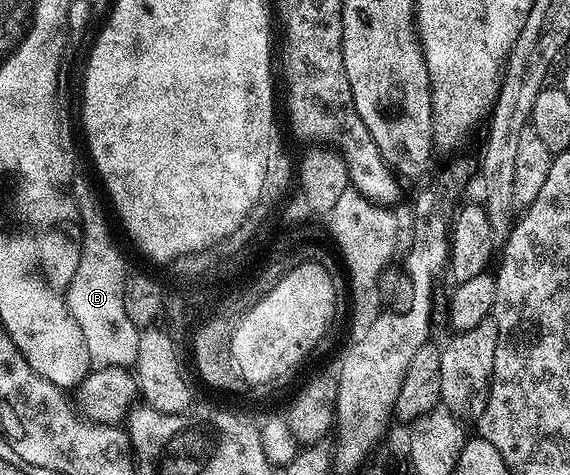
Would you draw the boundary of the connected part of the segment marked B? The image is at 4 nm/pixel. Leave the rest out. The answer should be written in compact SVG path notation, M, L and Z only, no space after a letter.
M81 181L73 184L72 194L78 205L82 256L66 291L70 316L74 318L76 325L80 325L80 333L84 333L84 345L88 345L90 361L95 368L133 368L137 339L136 325L132 325L132 321L128 321L127 315L124 314L124 292L128 278L126 263L110 236L111 224L100 199L90 192L88 184Z

